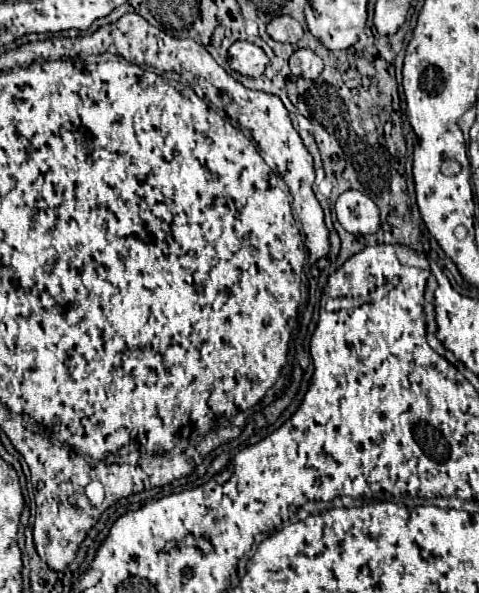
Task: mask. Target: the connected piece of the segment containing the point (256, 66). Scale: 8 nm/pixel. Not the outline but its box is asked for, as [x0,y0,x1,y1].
[229,41,269,77]

